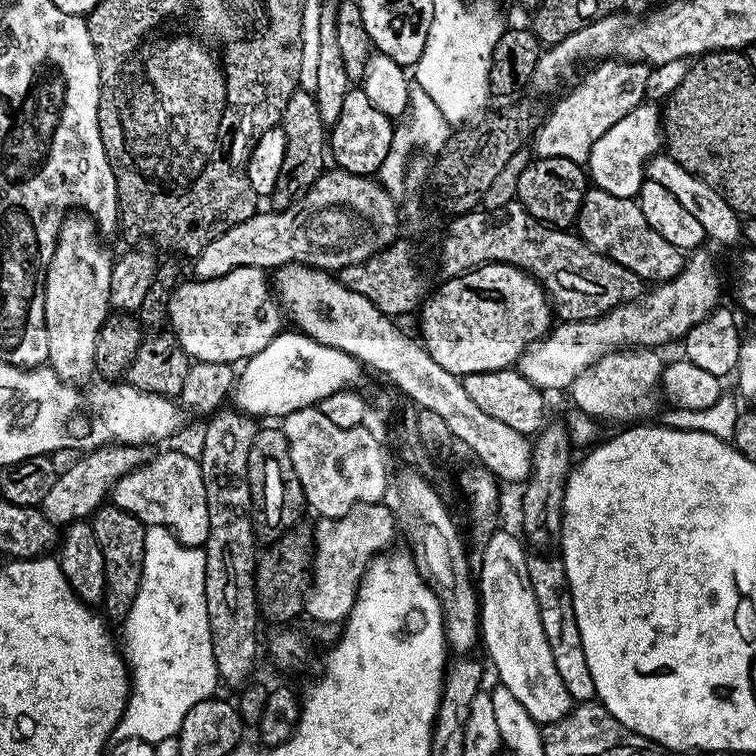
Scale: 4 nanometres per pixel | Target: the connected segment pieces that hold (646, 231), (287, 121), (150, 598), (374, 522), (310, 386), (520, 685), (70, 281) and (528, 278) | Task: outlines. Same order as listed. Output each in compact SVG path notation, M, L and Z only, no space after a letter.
M589 187L574 228L594 251L618 262L618 266L626 266L626 270L634 270L645 282L673 280L684 269L685 253L666 242L666 238L646 222L639 203L633 198L614 198L614 194L606 194L606 190Z
M297 90L290 94L290 102L286 102L278 126L286 134L286 158L282 158L282 171L278 174L278 182L274 182L270 197L271 207L276 210L293 208L312 189L314 182L326 171L324 156L326 160L330 152L326 125L311 91Z
M147 527L144 537L146 538L146 554L142 562L142 582L138 594L134 598L134 606L130 606L128 617L122 621L122 628L124 628L122 655L130 673L128 705L122 714L122 718L116 724L116 729L112 732L112 740L142 738L142 742L150 742L155 746L158 742L179 733L182 718L186 718L186 714L190 714L190 710L194 710L194 706L198 706L198 702L209 699L215 693L212 691L215 690L216 684L218 685L218 677L216 675L216 663L214 662L212 635L210 634L210 618L206 614L206 554L203 548L191 548L182 542L178 542L178 538L174 538L174 534L170 530L166 530L165 527Z
M384 502L357 504L342 518L315 521L312 529L312 541L316 547L312 559L312 589L304 603L304 612L310 619L320 624L336 625L347 620L369 562L393 547L396 516L386 505Z
M299 330L291 331L281 331L272 339L270 346L266 346L266 350L258 350L258 354L254 354L239 369L235 377L234 398L236 396L235 407L241 413L253 418L283 418L294 414L294 410L319 405L322 398L330 398L330 394L343 388L356 390L361 387L359 384L364 380L366 369L359 360Z
M496 532L484 544L484 553L480 556L480 568L478 564L478 595L480 597L480 634L482 648L488 651L492 664L496 667L496 676L499 683L522 706L526 706L526 714L534 718L536 723L543 726L558 722L563 716L567 716L574 707L574 701L570 690L562 682L558 675L558 666L554 666L554 654L550 654L550 642L546 642L546 634L542 630L542 618L538 610L538 601L534 598L534 586L530 582L530 570L528 569L529 553L522 543L519 535L511 536L508 532Z
M72 215L63 221L60 237L56 240L56 249L50 258L48 273L44 279L44 329L48 343L47 363L61 380L80 386L89 379L88 375L96 372L98 334L105 318L110 314L110 274L114 260L111 255L108 257L107 250L100 245L102 240L96 224L87 215Z
M481 264L480 267L463 272L461 276L450 276L445 284L423 301L419 309L419 339L424 349L450 374L461 378L470 374L493 372L511 368L516 359L525 352L535 340L543 340L554 324L554 309L544 287L528 272L509 264Z

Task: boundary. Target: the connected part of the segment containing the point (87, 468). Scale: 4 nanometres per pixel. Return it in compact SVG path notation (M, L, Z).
M104 445L91 449L78 459L70 468L57 475L54 486L46 494L42 505L44 517L57 526L66 526L73 520L87 519L101 507L113 484L150 458L149 449L141 445Z

